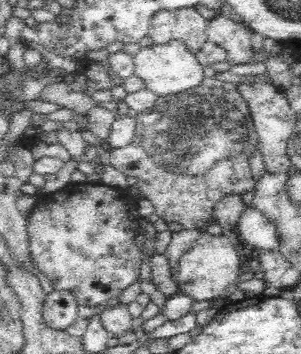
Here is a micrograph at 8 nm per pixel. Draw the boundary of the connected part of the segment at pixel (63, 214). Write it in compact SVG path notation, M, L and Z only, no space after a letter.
M69 183L62 190L54 192L53 194L47 195L46 197L38 197L34 209L30 212L27 219L27 232L29 235L29 246L32 252L34 263L39 268L39 271L49 279L49 282L53 285L55 292L69 292L73 294L73 297L77 300L77 304L81 306L99 306L111 298L117 298L122 295L123 290L129 289L140 276L141 268L141 252L135 243L135 236L140 234L141 217L138 215L138 200L132 197L127 189L110 187L103 185L102 183Z

